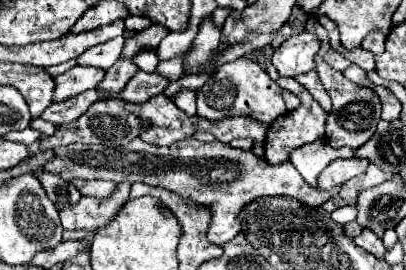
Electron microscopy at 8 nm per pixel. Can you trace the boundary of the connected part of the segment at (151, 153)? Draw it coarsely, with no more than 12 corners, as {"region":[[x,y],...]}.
{"region":[[188,138],[154,146],[70,144],[44,172],[144,182],[210,210],[222,246],[254,200],[318,208],[332,192],[292,162]]}

